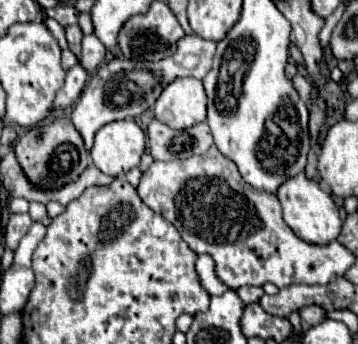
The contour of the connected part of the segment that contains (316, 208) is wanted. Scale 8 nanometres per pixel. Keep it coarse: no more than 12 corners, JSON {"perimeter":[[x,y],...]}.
{"perimeter":[[303,172],[283,182],[283,220],[301,240],[327,244],[341,220],[331,194]]}

